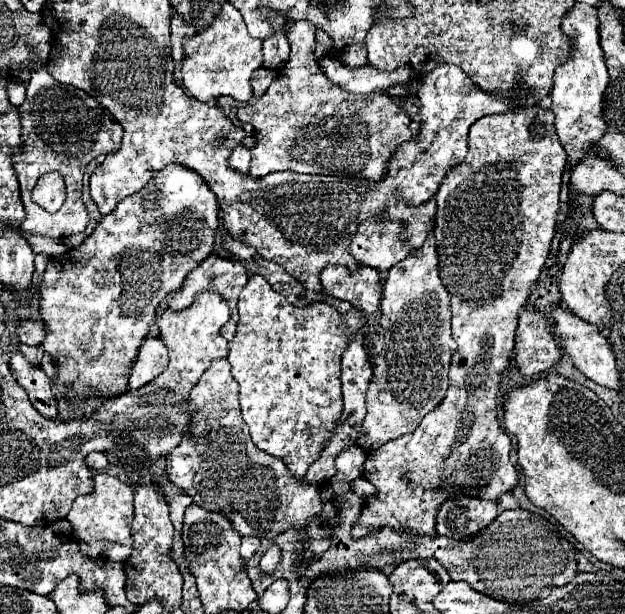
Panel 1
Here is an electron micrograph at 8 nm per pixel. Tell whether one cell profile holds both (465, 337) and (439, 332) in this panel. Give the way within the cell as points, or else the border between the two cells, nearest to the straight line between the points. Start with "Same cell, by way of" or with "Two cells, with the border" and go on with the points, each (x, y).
Two cells, with the border (448, 374), (452, 353), (457, 349), (457, 343), (453, 340), (451, 334), (452, 312), (449, 308), (449, 294)

